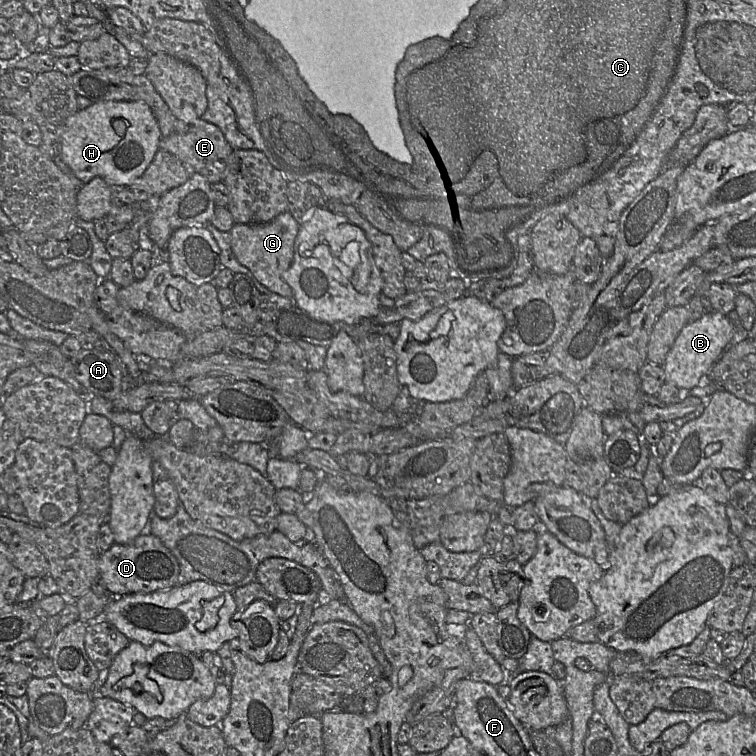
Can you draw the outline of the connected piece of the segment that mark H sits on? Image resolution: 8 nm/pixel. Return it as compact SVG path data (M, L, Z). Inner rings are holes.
M94 102L68 119L59 136L59 158L84 184L100 177L109 186L119 188L143 176L160 149L161 139L155 115L145 102Z

